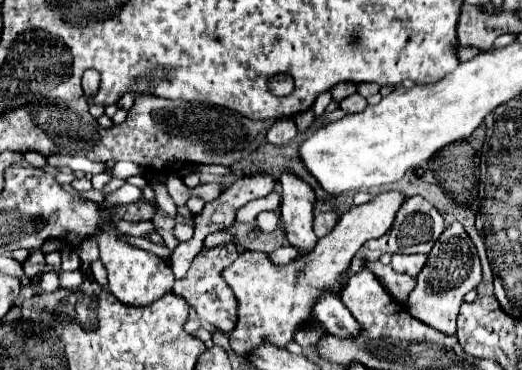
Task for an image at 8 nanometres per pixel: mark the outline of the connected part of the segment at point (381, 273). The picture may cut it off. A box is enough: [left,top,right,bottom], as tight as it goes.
[368,263,416,305]

